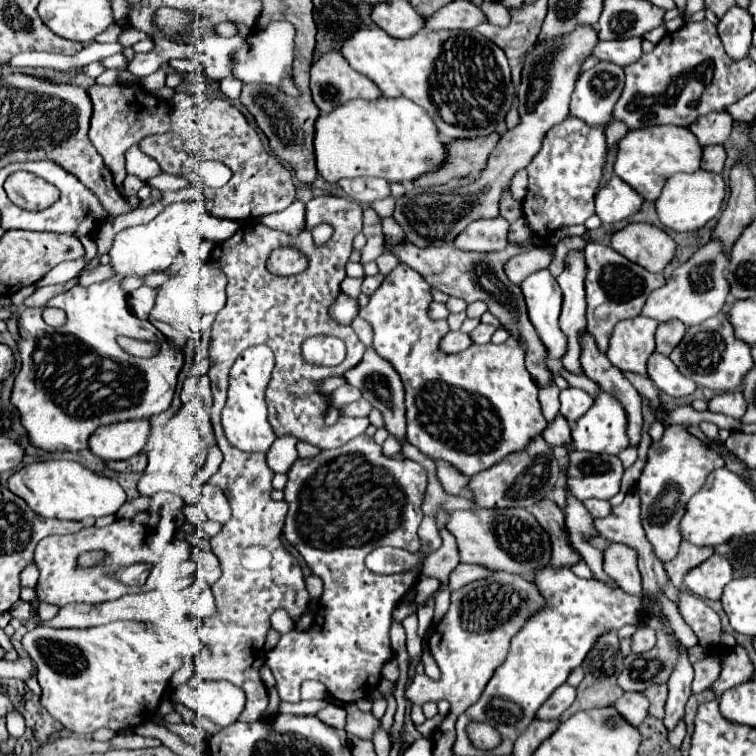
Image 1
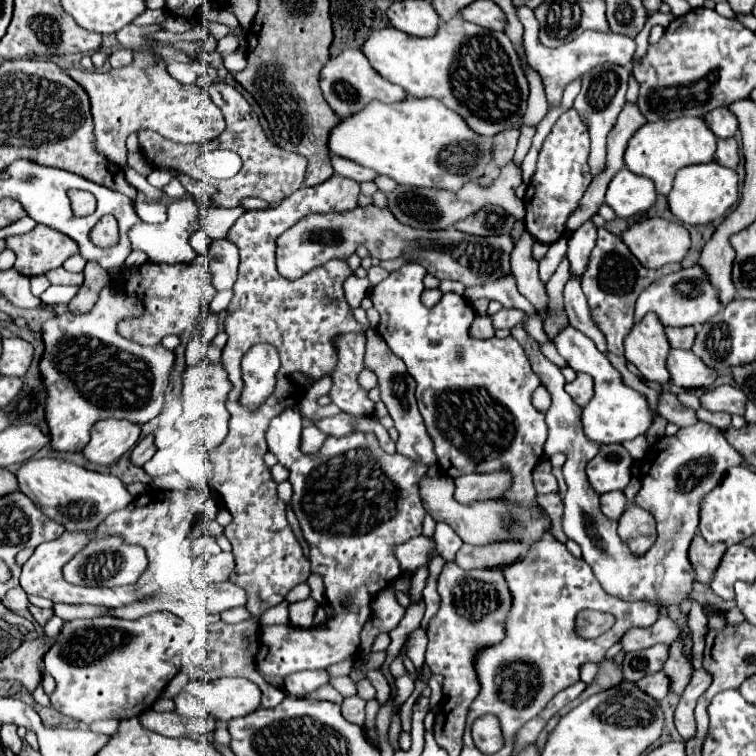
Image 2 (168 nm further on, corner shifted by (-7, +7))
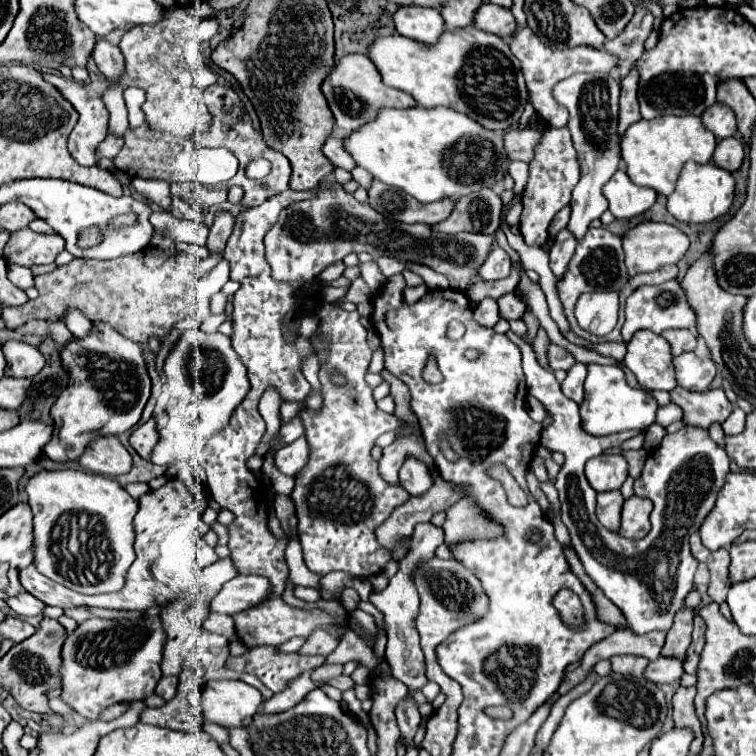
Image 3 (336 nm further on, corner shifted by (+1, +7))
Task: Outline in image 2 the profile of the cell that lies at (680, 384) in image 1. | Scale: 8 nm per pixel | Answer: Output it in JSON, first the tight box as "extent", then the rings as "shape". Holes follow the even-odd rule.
{"extent":[666,350,718,388],"shape":[[[670,350],[666,368],[670,378],[680,388],[708,388],[718,378],[718,372],[708,368],[688,350]]]}

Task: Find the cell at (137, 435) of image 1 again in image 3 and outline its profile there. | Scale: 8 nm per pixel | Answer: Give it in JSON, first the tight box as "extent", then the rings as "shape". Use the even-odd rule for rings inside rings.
{"extent":[78,436,132,476],"shape":[[[100,436],[86,448],[78,464],[92,474],[120,476],[132,468],[132,456],[116,436]]]}

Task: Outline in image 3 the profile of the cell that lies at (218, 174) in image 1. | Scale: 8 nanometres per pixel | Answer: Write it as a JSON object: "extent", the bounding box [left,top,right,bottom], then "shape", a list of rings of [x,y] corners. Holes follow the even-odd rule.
{"extent":[194,148,238,186],"shape":[[[196,148],[194,170],[200,184],[214,186],[228,182],[236,174],[238,160],[226,148]]]}

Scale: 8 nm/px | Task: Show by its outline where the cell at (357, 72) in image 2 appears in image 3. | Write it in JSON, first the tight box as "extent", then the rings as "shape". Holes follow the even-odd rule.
{"extent":[322,54,416,136],"shape":[[[346,54],[340,58],[336,68],[328,74],[328,78],[322,84],[322,92],[330,104],[330,110],[336,118],[336,132],[334,134],[344,134],[350,136],[354,130],[360,126],[376,120],[378,108],[412,108],[416,106],[416,100],[396,88],[390,88],[382,82],[378,68],[372,64],[372,60],[364,54]]]}

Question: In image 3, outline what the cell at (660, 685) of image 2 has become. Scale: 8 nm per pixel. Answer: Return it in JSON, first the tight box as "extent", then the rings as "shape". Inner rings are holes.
{"extent":[644,658,684,684],"shape":[[[658,658],[648,664],[644,676],[654,684],[672,684],[684,674],[680,658]]]}

